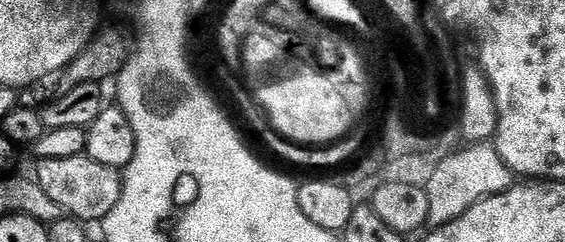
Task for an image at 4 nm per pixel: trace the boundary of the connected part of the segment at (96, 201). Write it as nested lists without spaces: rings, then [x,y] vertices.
[[[89,154],[68,156],[61,160],[37,159],[33,177],[44,188],[48,198],[59,209],[71,218],[87,224],[101,223],[103,218],[116,208],[122,191],[123,171],[116,166],[100,164],[100,160],[92,160]]]

